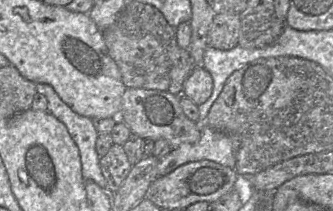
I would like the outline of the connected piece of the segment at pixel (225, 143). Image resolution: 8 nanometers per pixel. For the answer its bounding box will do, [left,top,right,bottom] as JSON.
[157,125,235,177]

